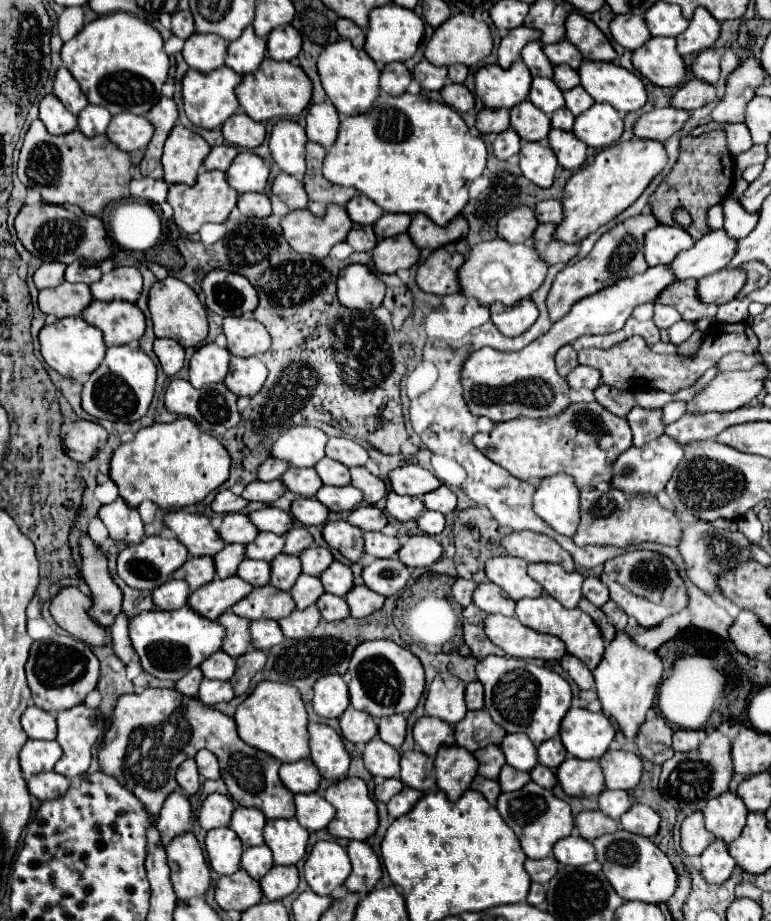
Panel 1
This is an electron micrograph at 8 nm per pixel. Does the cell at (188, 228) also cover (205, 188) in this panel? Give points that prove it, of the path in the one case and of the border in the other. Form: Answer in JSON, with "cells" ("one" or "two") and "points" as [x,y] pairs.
{"cells":"one","points":[[192,226]]}

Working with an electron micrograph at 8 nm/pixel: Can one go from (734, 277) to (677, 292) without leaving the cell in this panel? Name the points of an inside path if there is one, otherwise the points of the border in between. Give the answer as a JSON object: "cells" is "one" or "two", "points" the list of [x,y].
{"cells":"two","points":[[698,281],[697,294],[699,294],[701,300],[705,301],[706,303],[716,304],[718,307]]}

